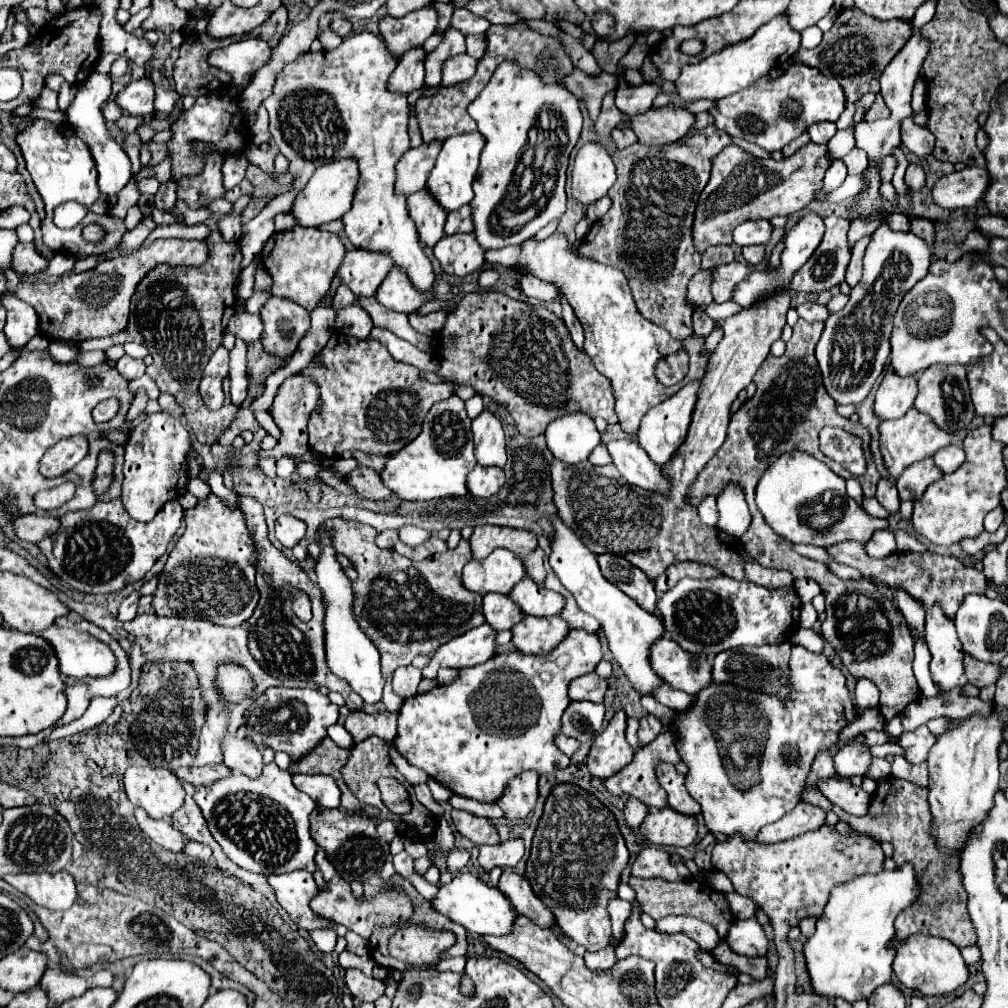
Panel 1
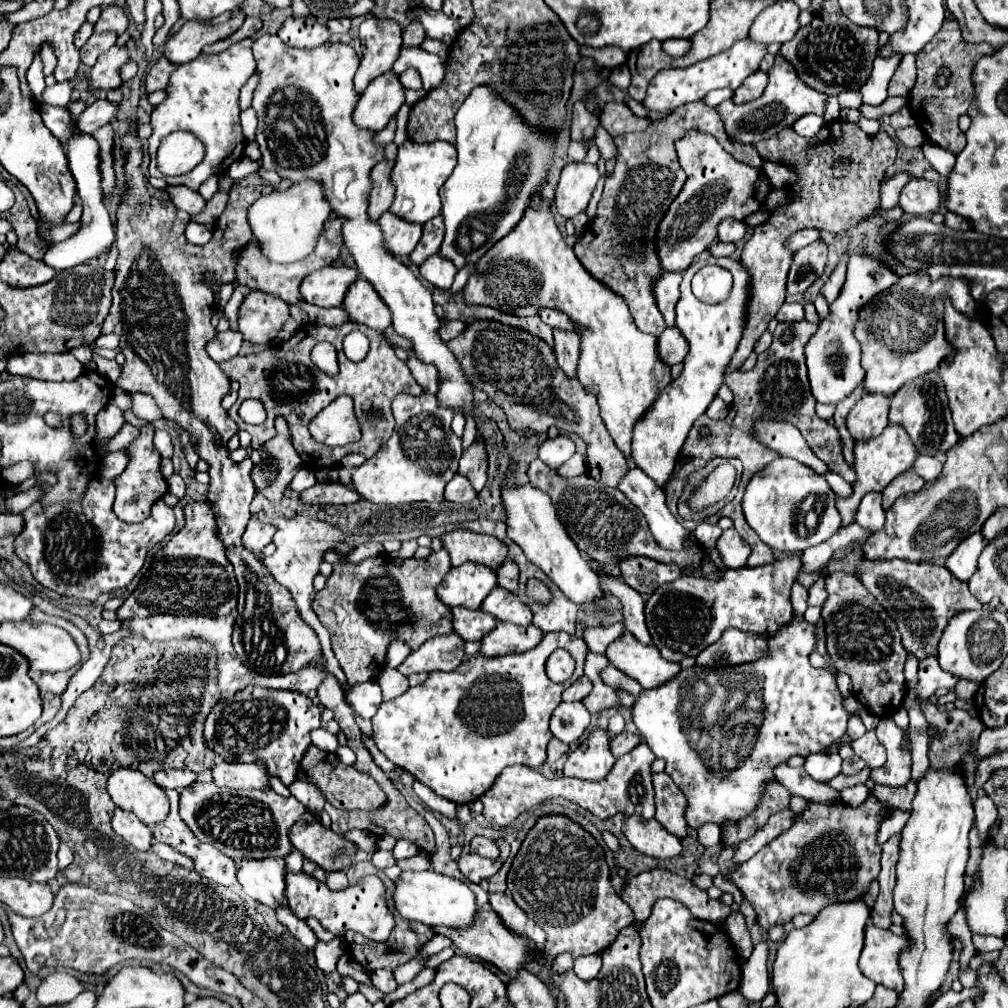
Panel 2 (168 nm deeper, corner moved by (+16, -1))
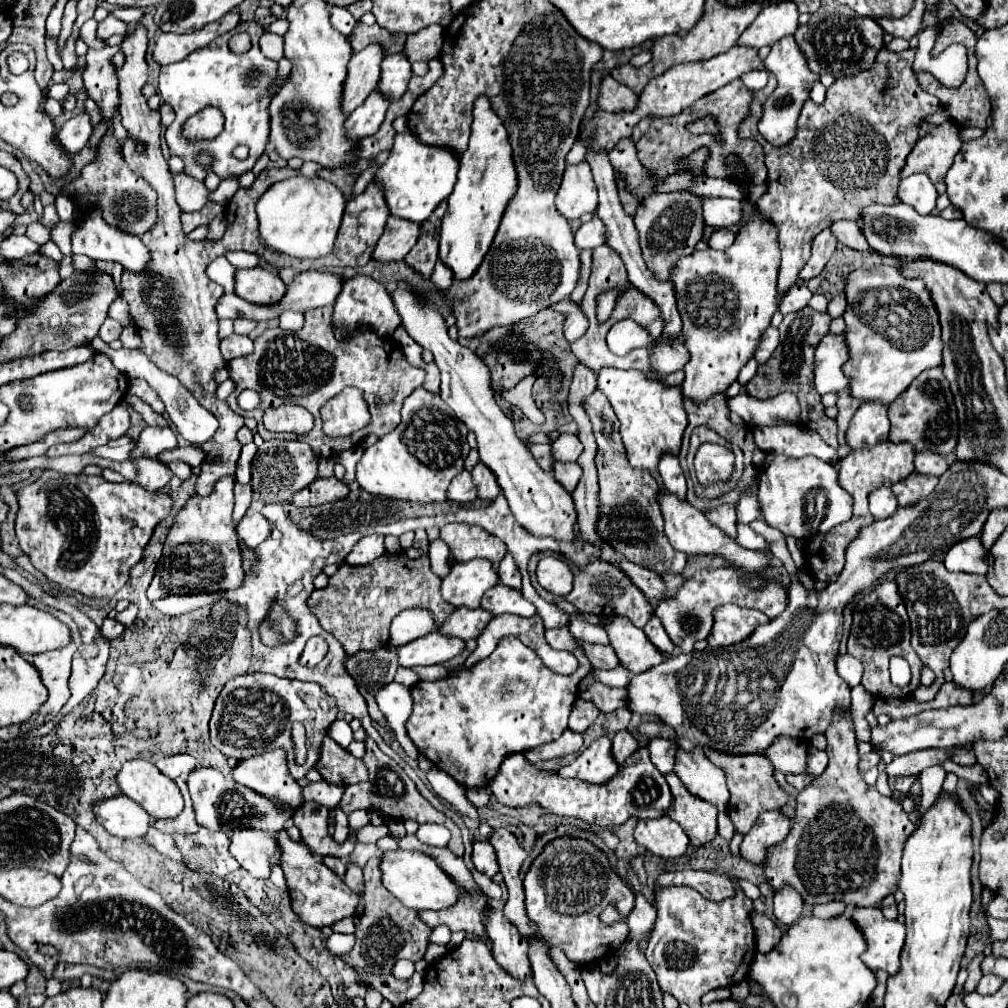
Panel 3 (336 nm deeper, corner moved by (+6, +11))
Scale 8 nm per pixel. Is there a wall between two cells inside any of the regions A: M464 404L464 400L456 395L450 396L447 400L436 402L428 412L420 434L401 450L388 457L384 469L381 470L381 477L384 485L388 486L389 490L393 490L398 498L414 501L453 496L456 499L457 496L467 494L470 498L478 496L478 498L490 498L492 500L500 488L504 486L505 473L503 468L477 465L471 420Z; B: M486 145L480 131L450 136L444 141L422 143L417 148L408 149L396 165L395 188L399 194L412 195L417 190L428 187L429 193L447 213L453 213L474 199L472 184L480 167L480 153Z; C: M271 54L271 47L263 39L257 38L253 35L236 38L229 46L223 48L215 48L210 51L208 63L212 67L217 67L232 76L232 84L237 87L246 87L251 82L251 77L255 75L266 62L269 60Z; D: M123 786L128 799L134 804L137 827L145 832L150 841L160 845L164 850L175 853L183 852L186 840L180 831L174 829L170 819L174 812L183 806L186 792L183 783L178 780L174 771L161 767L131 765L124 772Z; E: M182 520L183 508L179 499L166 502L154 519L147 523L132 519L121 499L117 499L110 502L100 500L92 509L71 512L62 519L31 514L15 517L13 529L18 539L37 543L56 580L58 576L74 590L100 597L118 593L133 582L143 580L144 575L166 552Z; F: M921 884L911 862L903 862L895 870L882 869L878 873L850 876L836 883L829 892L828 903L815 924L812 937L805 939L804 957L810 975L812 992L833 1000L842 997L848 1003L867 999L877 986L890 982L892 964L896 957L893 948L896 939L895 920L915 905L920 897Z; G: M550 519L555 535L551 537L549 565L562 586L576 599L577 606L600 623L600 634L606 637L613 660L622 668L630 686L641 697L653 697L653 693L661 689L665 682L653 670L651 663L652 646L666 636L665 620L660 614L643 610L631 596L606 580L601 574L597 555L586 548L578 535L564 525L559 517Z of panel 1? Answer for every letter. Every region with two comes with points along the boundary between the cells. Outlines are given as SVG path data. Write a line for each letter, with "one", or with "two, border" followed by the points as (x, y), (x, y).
A: two, border (476, 464), (466, 477), (469, 495)
B: two, border (443, 141), (432, 169), (428, 174), (426, 186)
C: one
D: two, border (135, 807), (141, 807), (154, 818), (167, 818), (169, 820)
E: two, border (60, 519), (57, 531), (52, 536), (44, 537), (37, 543)
F: one
G: one

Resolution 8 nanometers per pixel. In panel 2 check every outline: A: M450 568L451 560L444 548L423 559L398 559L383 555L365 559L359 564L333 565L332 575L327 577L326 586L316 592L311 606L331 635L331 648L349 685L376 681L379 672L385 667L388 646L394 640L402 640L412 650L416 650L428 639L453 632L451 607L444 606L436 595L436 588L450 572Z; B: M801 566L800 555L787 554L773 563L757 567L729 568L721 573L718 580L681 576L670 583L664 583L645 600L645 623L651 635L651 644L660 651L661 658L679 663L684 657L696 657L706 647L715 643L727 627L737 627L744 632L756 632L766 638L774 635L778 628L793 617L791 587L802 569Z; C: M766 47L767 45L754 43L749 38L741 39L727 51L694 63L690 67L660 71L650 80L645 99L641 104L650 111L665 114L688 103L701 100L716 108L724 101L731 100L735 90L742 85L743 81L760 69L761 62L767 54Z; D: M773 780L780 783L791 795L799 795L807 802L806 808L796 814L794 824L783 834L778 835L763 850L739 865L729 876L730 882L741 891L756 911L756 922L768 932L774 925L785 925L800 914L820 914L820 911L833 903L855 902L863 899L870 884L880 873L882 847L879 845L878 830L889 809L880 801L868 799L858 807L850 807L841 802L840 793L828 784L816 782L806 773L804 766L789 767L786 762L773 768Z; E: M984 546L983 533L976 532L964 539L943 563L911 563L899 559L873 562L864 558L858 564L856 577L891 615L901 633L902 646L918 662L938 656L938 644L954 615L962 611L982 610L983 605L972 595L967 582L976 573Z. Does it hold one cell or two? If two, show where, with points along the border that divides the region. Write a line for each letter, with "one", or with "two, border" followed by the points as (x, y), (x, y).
A: one
B: one
C: two, border (734, 90), (731, 87), (713, 89), (702, 99)
D: two, border (807, 801), (814, 799), (817, 802), (840, 802)
E: two, border (943, 563), (949, 572), (966, 582)

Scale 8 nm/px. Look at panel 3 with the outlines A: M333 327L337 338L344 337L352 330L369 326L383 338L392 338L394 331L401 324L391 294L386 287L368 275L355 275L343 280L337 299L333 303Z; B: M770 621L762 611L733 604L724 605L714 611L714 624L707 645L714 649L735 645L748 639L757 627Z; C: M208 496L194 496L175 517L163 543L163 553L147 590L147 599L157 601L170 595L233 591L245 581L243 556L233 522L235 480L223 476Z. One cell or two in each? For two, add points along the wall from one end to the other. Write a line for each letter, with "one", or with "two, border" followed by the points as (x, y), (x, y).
A: one
B: one
C: one

